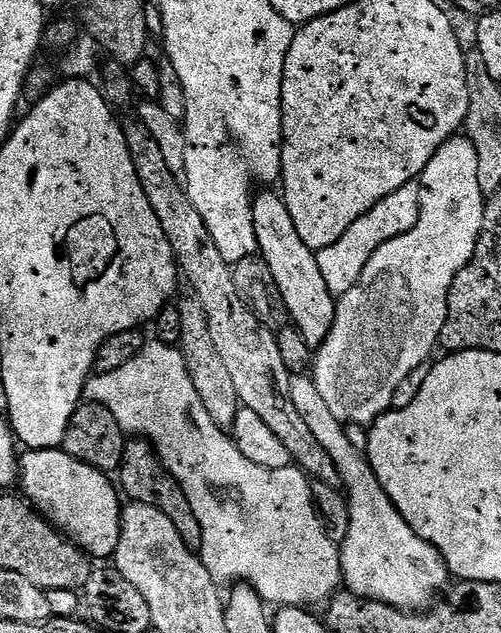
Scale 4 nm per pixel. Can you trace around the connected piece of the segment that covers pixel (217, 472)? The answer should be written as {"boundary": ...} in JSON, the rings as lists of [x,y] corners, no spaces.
{"boundary":[[[147,343],[146,347],[140,350],[140,354],[136,354],[136,358],[132,358],[132,362],[120,366],[120,370],[103,376],[91,375],[90,379],[86,381],[84,396],[89,403],[102,404],[108,410],[112,410],[112,418],[116,418],[116,422],[120,422],[123,432],[131,437],[147,441],[150,447],[154,449],[158,459],[162,461],[163,466],[174,475],[176,482],[182,487],[188,498],[188,506],[192,506],[192,514],[196,514],[196,522],[200,522],[202,565],[206,567],[208,574],[212,574],[212,578],[219,585],[230,586],[235,582],[250,584],[267,605],[272,606],[274,604],[273,606],[284,608],[301,608],[303,606],[314,606],[310,604],[318,603],[321,605],[323,602],[329,601],[343,587],[342,554],[339,545],[334,544],[332,538],[328,538],[328,534],[324,534],[324,526],[320,522],[318,511],[314,509],[312,502],[311,481],[306,473],[297,466],[289,468],[256,466],[256,462],[244,458],[244,454],[240,454],[240,450],[234,444],[233,439],[222,428],[216,426],[216,422],[212,422],[208,410],[204,410],[204,402],[200,402],[200,394],[196,394],[196,386],[192,386],[192,378],[188,374],[184,358],[177,347],[171,346],[169,348],[166,344]]]}

